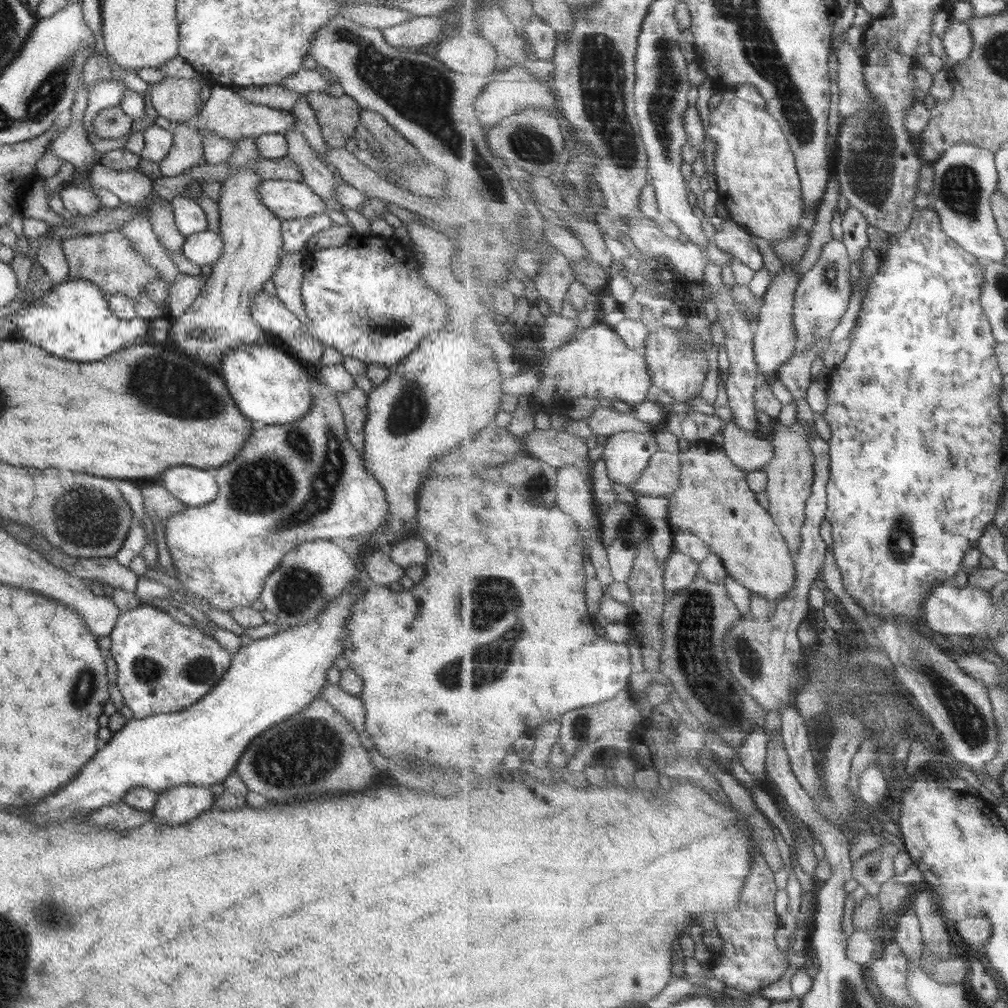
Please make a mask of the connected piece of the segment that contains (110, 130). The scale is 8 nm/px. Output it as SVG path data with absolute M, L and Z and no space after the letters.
M118 106L99 110L90 120L90 128L97 138L119 138L129 132L132 118Z

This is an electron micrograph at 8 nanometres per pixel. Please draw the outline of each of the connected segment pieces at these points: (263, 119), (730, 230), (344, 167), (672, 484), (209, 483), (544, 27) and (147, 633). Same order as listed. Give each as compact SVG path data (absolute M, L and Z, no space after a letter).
M211 85L210 96L203 102L201 109L196 112L192 119L183 123L197 130L200 136L203 130L208 130L217 138L223 138L228 141L243 138L244 136L258 137L266 134L284 136L287 131L296 130L294 116L290 112L249 103L240 98L232 88L223 85Z
M732 219L721 224L721 230L717 231L715 236L715 245L735 255L743 261L743 264L749 265L753 272L756 272L764 267L763 256L755 246L751 235L747 229Z
M328 148L324 152L325 162L338 174L338 180L353 186L359 194L367 198L379 198L382 202L395 196L393 188L385 179L357 161L352 153L344 148Z
M657 452L650 458L647 469L634 484L633 490L641 495L670 497L681 482L680 463L678 454Z
M173 466L163 472L161 484L175 500L186 507L199 507L212 502L217 495L218 484L212 470Z
M535 14L531 23L522 31L530 45L533 57L551 61L558 42L558 34L551 25L545 23L541 16Z
M145 602L120 614L108 636L111 640L110 654L115 662L117 688L124 705L129 707L131 712L141 712L135 714L135 718L141 720L155 714L179 713L190 704L195 704L221 680L232 659L232 655L202 629L193 629L178 623L165 611L151 607Z

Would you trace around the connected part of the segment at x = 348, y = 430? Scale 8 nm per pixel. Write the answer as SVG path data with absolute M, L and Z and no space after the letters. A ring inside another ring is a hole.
M353 386L346 393L336 393L335 399L343 415L345 438L349 445L361 456L363 449L363 427L366 421L367 395Z

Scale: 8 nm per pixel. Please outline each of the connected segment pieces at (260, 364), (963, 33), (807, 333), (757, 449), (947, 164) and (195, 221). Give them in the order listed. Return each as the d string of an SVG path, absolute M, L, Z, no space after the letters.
M254 343L230 350L220 368L219 376L238 412L251 423L289 424L301 420L312 407L310 373L293 356L272 346Z
M953 21L950 28L947 28L945 36L942 37L946 50L946 56L949 59L944 60L944 68L950 70L954 64L966 59L973 48L973 33L969 29L967 22L961 23Z
M832 239L823 245L819 258L800 280L794 298L794 319L798 349L807 347L818 336L831 336L848 311L851 294L851 259L848 248L839 240Z
M728 421L723 433L722 448L731 461L743 472L762 471L773 461L773 444Z
M971 143L956 144L934 162L934 169L931 205L938 210L944 231L980 260L1003 263L1007 248L992 209L999 178L995 152Z
M175 196L170 200L173 220L177 225L177 232L187 238L191 234L203 232L206 229L207 221L201 207L192 199L186 196Z

